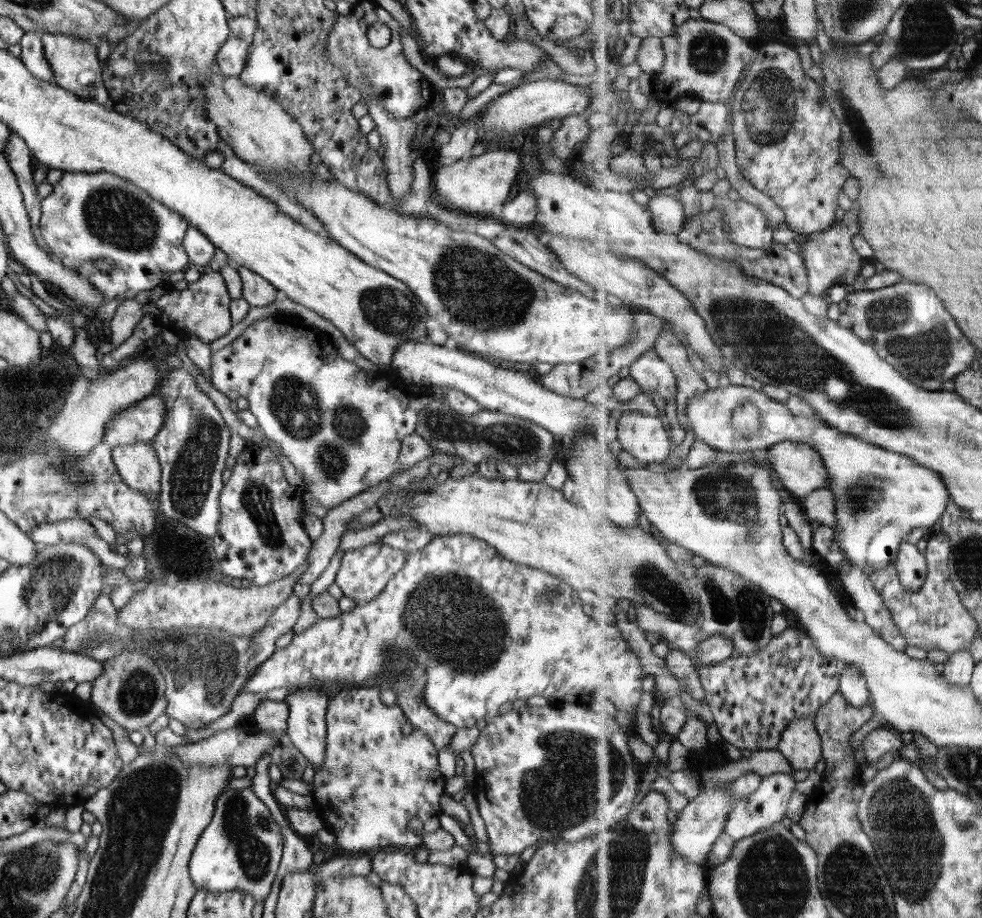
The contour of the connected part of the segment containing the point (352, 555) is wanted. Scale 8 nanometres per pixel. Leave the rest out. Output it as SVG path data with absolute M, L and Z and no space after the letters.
M369 544L364 547L350 549L344 553L335 582L342 590L343 596L352 598L357 605L372 601L389 584L392 577L402 570L406 564L406 554L388 544Z

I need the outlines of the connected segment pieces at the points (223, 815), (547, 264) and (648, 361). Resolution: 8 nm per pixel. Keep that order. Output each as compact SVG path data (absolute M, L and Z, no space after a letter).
M226 788L214 804L212 823L192 851L188 866L190 877L198 890L210 893L242 890L252 894L255 901L265 902L280 868L282 850L283 832L264 802L251 788Z
M509 227L493 239L493 246L502 253L512 256L516 262L530 268L537 274L550 278L560 285L578 290L583 295L598 297L591 285L569 274L559 262L558 256L552 253L545 245L540 244L538 238L529 228Z
M656 348L634 362L627 373L640 381L645 393L656 391L666 399L674 398L679 393L678 373Z

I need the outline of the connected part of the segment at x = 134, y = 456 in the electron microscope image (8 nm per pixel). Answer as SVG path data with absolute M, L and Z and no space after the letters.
M136 441L134 445L118 445L111 449L111 458L123 482L144 493L150 501L159 500L161 466L151 443Z

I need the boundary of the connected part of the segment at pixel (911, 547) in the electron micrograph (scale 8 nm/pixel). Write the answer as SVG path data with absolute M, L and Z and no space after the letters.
M906 540L904 545L902 545L902 553L898 555L895 564L901 572L901 579L906 587L920 591L920 589L926 585L926 581L928 581L928 577L930 577L930 560L928 560L927 553L922 554L922 550L920 550L916 544Z

